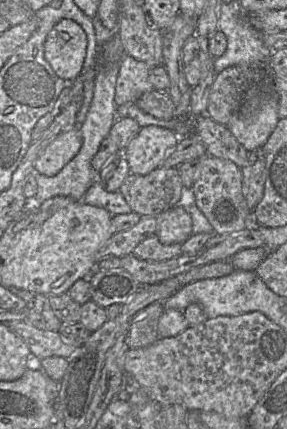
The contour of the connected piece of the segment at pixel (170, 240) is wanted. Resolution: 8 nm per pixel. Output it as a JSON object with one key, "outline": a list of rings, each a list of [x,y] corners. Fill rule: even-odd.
{"outline":[[[178,204],[158,216],[156,235],[165,245],[185,242],[192,233],[192,219],[184,204]]]}

